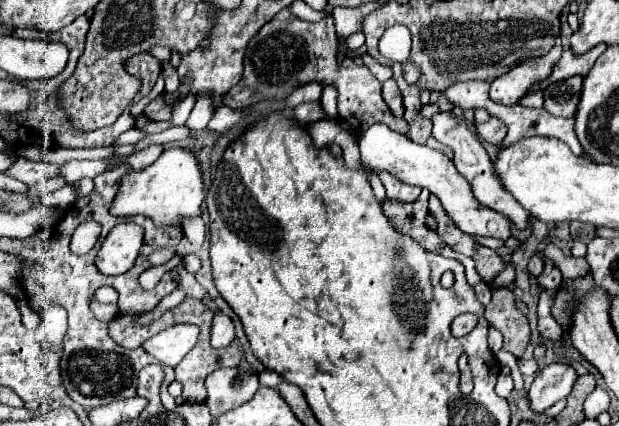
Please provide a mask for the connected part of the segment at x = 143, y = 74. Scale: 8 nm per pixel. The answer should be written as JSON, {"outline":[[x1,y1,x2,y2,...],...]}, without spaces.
{"outline":[[141,52,141,54,135,54,135,56,131,56,131,58,125,61,124,67,130,75,137,76,141,80,141,90,135,96,135,102,137,102,143,96,147,96,151,92,151,88,155,86,157,76,161,72,159,60,149,56,147,52]]}

